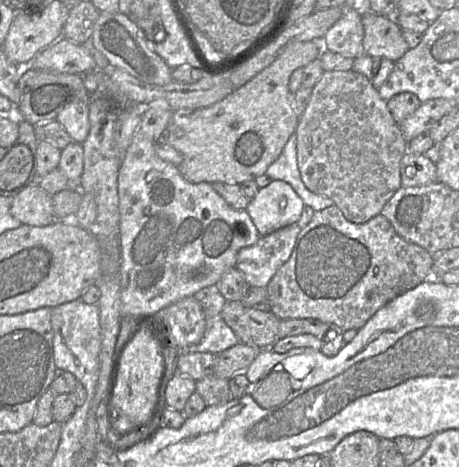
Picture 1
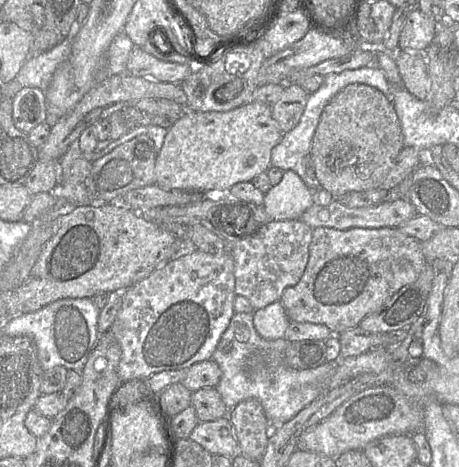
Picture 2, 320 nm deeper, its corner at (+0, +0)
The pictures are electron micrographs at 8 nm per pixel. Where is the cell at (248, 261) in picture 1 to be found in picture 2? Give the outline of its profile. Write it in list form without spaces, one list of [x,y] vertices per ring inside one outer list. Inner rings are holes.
[[[300,219],[272,220],[264,224],[256,232],[242,237],[229,245],[234,260],[235,293],[249,299],[254,310],[280,301],[284,290],[301,279],[309,258],[309,245],[313,228]]]

